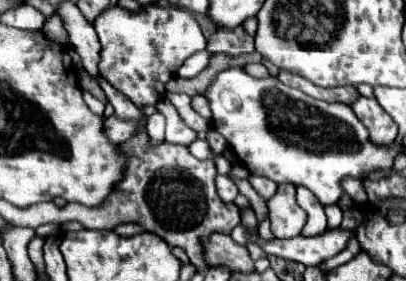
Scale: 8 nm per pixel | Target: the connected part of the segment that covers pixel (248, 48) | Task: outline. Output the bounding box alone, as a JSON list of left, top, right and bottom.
[205,25,253,57]

